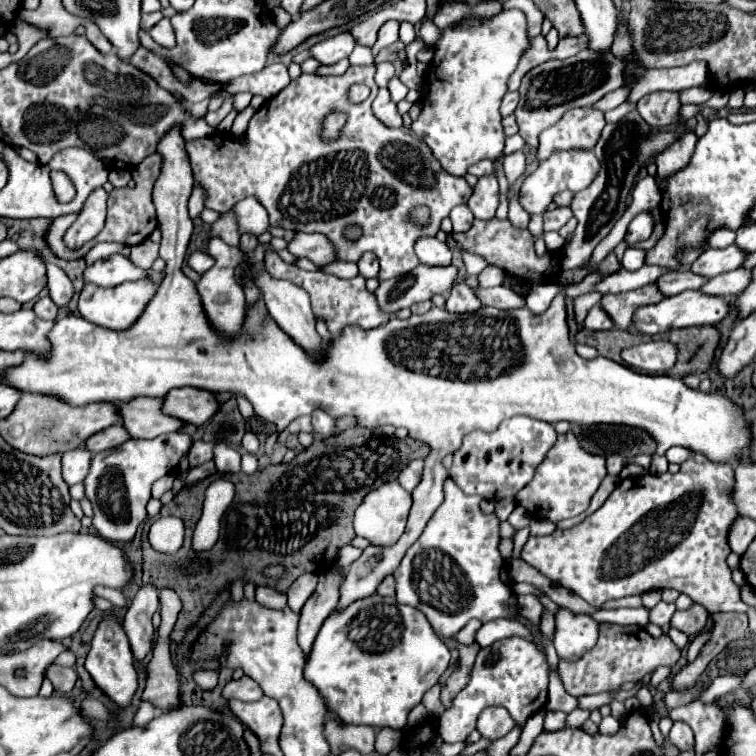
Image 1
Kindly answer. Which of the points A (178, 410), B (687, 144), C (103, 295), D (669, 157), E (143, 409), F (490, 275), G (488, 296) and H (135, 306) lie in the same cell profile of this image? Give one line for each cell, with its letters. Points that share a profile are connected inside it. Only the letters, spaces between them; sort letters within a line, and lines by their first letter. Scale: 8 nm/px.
A
B D
C H
E
F
G

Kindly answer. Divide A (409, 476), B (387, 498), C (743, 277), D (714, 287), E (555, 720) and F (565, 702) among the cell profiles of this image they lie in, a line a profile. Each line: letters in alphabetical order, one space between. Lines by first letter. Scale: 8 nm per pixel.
A
B
C D
E
F

